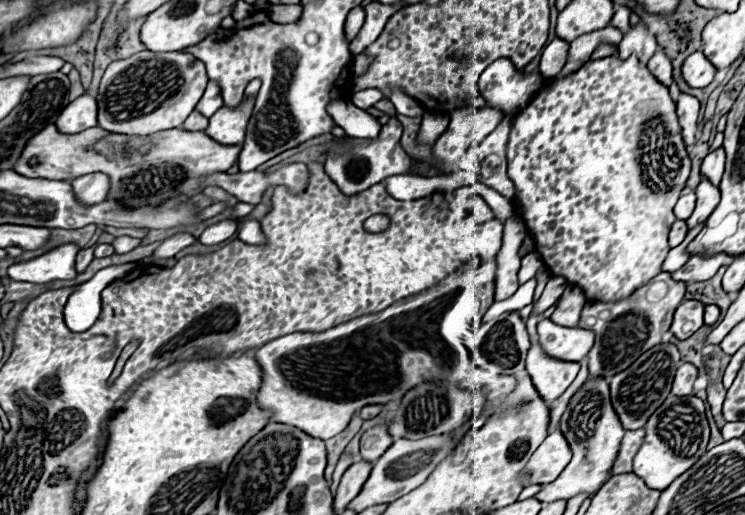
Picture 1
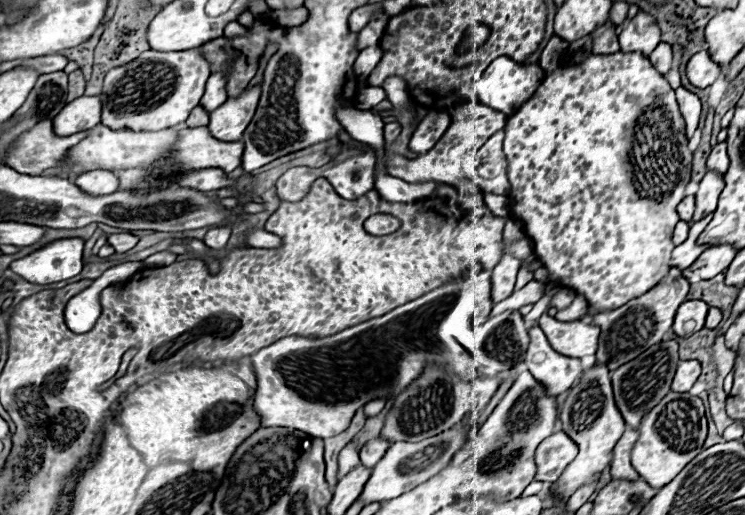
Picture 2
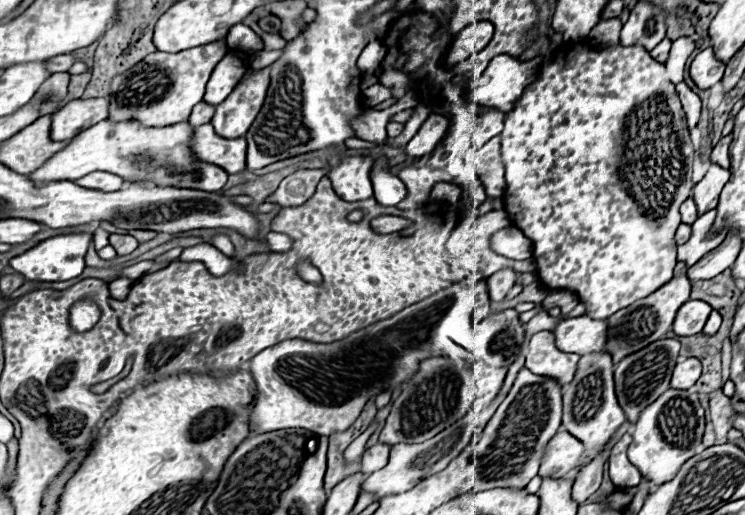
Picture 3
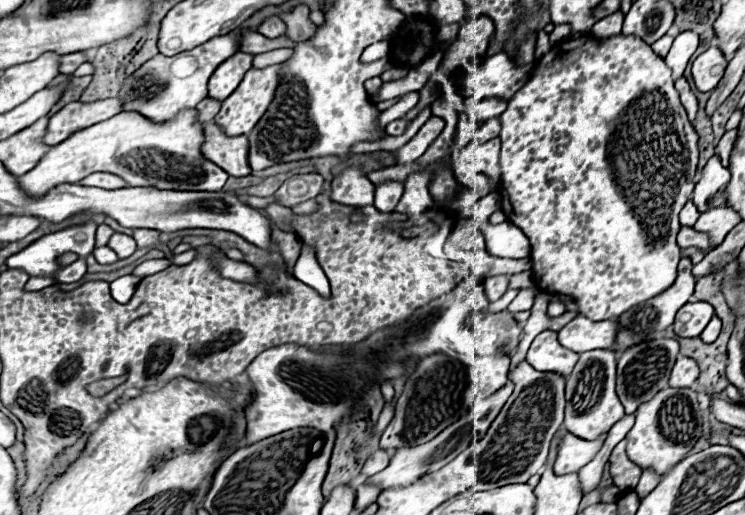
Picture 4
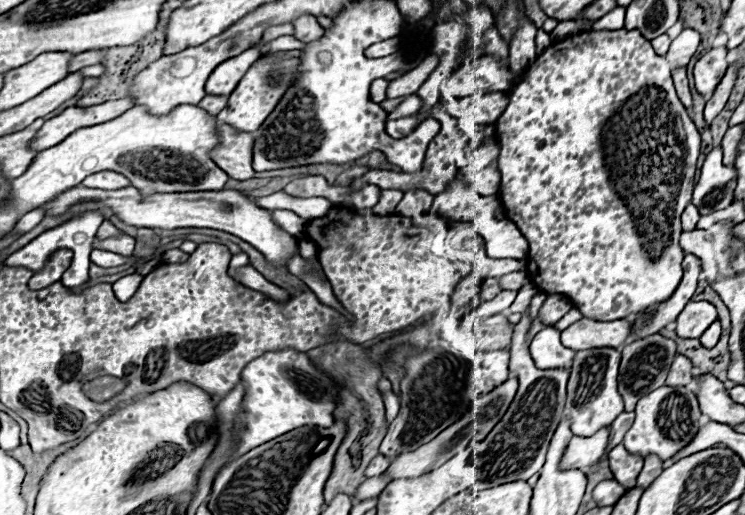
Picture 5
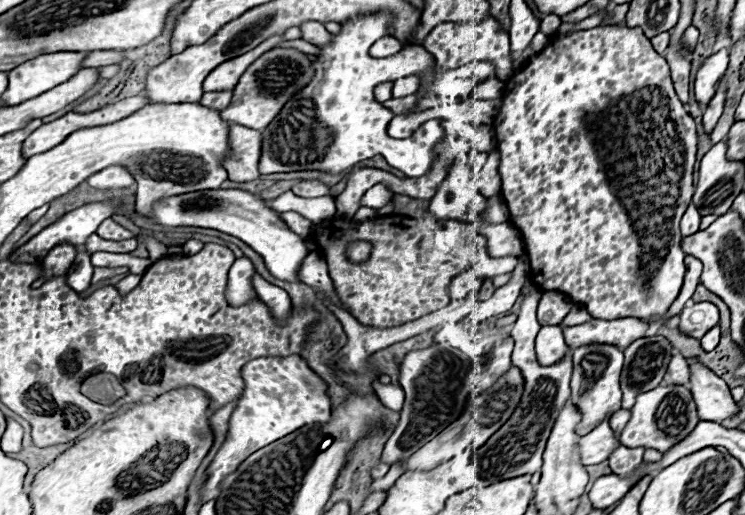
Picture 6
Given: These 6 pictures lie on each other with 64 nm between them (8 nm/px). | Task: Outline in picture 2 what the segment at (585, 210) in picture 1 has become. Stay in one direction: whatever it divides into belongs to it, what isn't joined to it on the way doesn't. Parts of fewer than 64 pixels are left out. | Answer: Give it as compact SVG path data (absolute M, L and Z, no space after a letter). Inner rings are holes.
M614 52L614 54L588 54L580 62L570 62L564 56L556 70L544 76L542 84L536 92L526 100L508 120L506 120L506 138L504 138L504 154L508 160L508 182L510 182L510 216L524 224L526 236L534 242L534 254L540 260L542 268L548 270L548 282L566 286L576 290L588 300L588 312L610 312L612 308L624 306L628 300L642 296L648 288L654 288L664 276L670 272L672 258L672 232L680 222L676 212L676 204L686 196L686 184L690 182L692 172L692 152L688 150L688 138L684 128L684 118L680 114L674 90L670 88L664 74L660 74L652 62L640 52Z

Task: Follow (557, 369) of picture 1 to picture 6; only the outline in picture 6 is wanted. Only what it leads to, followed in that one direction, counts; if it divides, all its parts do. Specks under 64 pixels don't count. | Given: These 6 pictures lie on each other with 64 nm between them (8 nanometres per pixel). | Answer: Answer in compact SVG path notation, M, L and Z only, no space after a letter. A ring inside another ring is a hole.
M542 326L542 330L536 336L536 354L538 362L548 366L556 364L556 360L562 360L568 352L568 346L564 344L562 328L560 326Z

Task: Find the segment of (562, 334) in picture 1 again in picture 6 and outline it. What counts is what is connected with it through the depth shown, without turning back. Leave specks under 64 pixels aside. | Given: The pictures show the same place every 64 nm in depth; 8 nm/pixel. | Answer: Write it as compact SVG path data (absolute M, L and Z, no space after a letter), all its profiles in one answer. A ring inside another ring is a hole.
M616 318L616 320L592 320L578 326L564 326L566 344L572 348L600 342L600 344L614 344L620 350L628 348L638 338L646 336L648 324L638 318Z

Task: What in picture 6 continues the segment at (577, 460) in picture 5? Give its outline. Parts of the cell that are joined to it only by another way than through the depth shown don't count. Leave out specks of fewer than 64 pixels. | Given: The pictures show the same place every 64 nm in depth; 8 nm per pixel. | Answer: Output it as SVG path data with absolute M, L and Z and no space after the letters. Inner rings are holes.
M608 419L604 420L600 426L596 426L590 434L586 434L580 440L580 458L584 466L590 464L600 464L608 460L608 456L620 446L616 434L608 426Z

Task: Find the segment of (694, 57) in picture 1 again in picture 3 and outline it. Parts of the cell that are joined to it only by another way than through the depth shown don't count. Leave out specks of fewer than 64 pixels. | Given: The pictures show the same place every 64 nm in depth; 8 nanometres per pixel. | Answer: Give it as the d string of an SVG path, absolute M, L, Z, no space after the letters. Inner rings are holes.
M706 48L690 64L690 76L700 90L706 90L722 80L724 68L726 68L726 64L716 58L714 50Z

